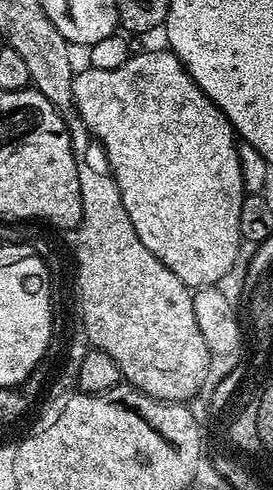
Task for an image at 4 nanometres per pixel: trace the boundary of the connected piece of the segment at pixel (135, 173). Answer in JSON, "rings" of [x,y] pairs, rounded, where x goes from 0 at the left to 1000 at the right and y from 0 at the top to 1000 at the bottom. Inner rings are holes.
{"rings":[[[619,100],[597,104],[538,104],[527,112],[495,112],[454,124],[440,137],[333,137],[322,145],[293,143],[267,165],[267,198],[275,220],[289,227],[289,241],[304,245],[337,276],[363,286],[385,304],[392,327],[407,339],[414,361],[429,369],[429,386],[443,386],[443,410],[458,410],[458,435],[473,435],[473,451],[487,451],[487,467],[502,467],[502,484],[516,484],[531,508],[560,516],[681,586],[725,590],[780,586],[839,559],[853,541],[872,533],[875,502],[886,490],[883,476],[883,418],[897,400],[883,369],[883,329],[875,327],[875,292],[846,249],[736,190],[722,165],[692,157],[678,133]]]}

